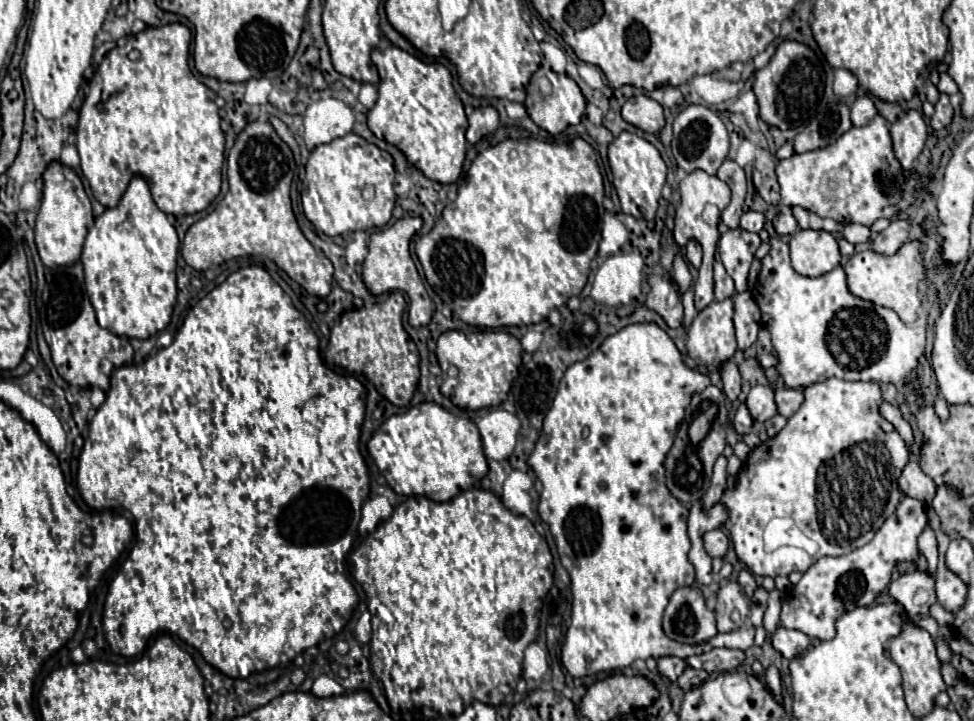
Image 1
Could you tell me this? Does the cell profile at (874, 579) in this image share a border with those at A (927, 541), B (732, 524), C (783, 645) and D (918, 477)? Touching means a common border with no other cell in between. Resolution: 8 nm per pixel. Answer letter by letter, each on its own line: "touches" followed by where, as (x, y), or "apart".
A: touches (918, 540)
B: touches (860, 546)
C: touches (797, 630)
D: touches (917, 499)

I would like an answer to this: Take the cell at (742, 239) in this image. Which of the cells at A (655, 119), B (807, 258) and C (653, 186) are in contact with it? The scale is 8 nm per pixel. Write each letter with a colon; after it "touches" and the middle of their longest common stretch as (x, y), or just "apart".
A: apart
B: apart
C: apart

